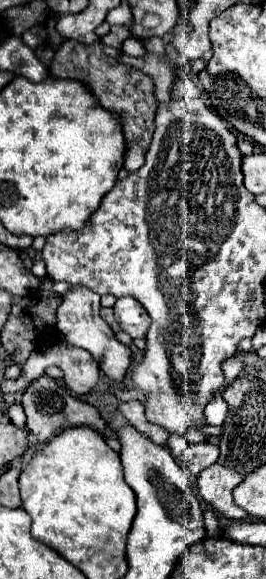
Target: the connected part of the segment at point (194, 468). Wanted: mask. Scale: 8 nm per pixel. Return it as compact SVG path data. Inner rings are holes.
M188 444L188 448L184 450L184 466L188 468L190 474L198 476L204 468L208 468L210 464L214 464L218 460L218 446L212 444Z

